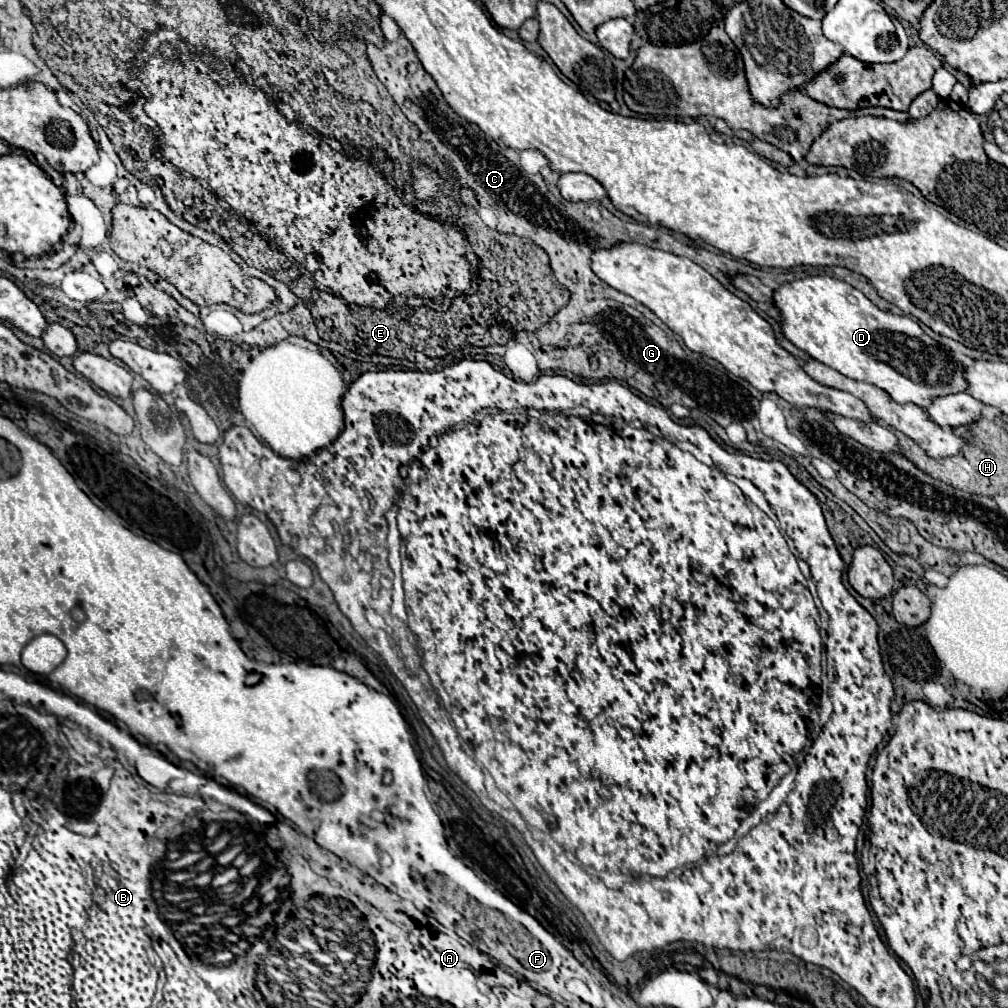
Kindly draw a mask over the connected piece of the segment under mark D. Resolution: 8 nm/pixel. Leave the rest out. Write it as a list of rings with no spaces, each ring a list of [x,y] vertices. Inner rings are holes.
[[[808,276],[782,284],[774,294],[774,306],[784,318],[782,332],[792,344],[848,378],[886,390],[900,404],[914,402],[928,408],[936,396],[966,392],[968,388],[964,364],[958,366],[916,320],[880,310],[860,290],[842,280]]]

